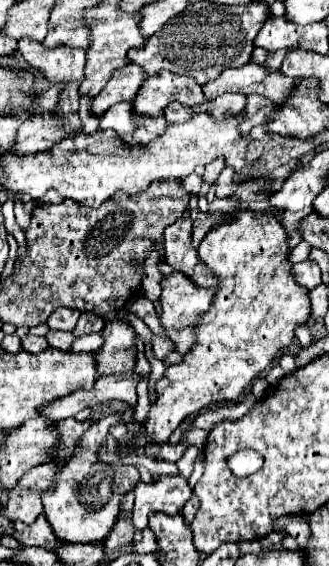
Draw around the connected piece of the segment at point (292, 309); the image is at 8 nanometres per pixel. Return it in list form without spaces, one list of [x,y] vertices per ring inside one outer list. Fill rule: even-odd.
[[[241,209],[227,215],[223,225],[215,225],[215,229],[207,233],[207,237],[197,247],[197,255],[215,275],[221,277],[219,293],[211,309],[199,319],[197,343],[193,349],[185,355],[181,365],[167,367],[163,379],[157,383],[157,403],[151,405],[149,417],[145,421],[147,431],[145,435],[135,437],[135,445],[143,447],[147,443],[165,443],[185,417],[199,413],[213,403],[237,401],[239,395],[251,385],[251,381],[277,359],[277,353],[293,343],[295,329],[299,325],[307,325],[311,317],[311,301],[307,299],[309,289],[303,289],[295,277],[291,277],[293,263],[289,261],[289,253],[291,247],[287,245],[287,231],[269,213]]]

